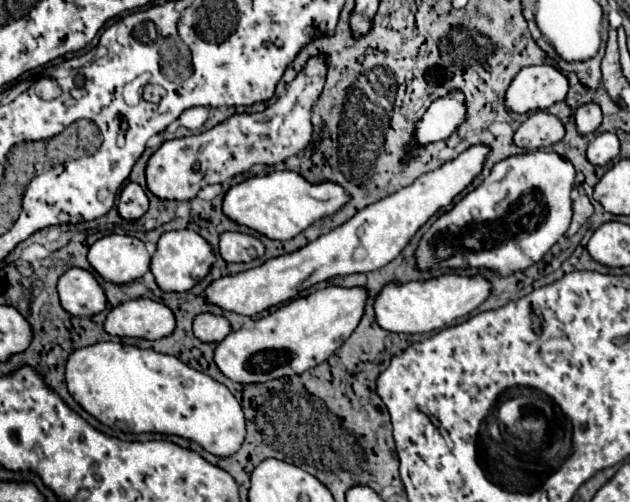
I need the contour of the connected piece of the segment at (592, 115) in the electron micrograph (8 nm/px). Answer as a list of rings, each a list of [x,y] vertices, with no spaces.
[[[588,102],[576,112],[576,126],[580,134],[592,134],[602,122],[602,108],[594,102]]]

